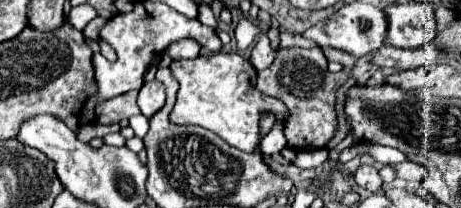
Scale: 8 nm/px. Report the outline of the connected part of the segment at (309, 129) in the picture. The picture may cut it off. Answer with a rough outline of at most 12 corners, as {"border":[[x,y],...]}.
{"border":[[281,48],[257,74],[263,94],[289,118],[297,150],[335,134],[335,90],[321,48]]}

